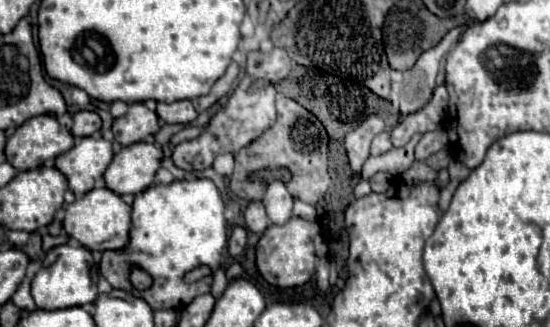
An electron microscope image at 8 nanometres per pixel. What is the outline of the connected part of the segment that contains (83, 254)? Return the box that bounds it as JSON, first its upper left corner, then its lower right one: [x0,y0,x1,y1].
[32,245,98,311]

